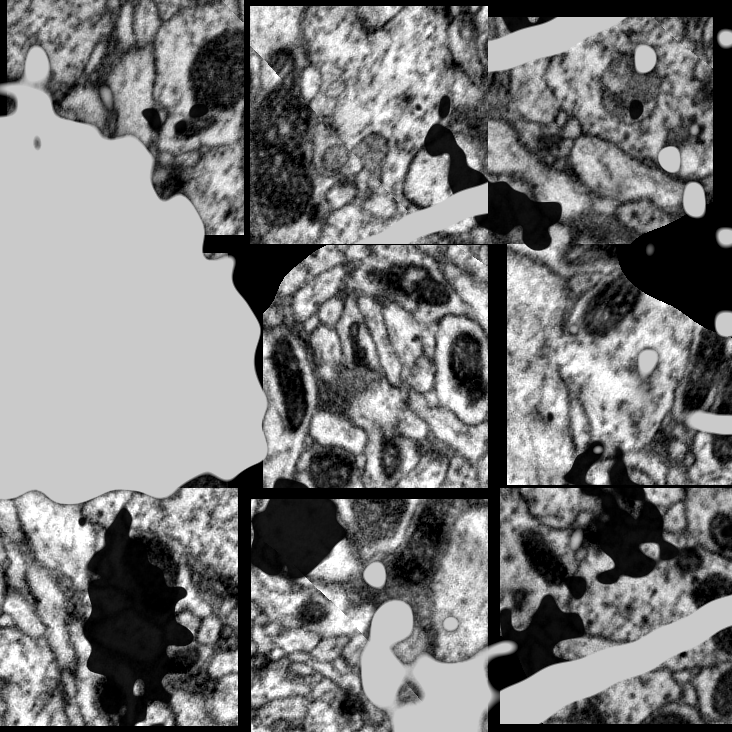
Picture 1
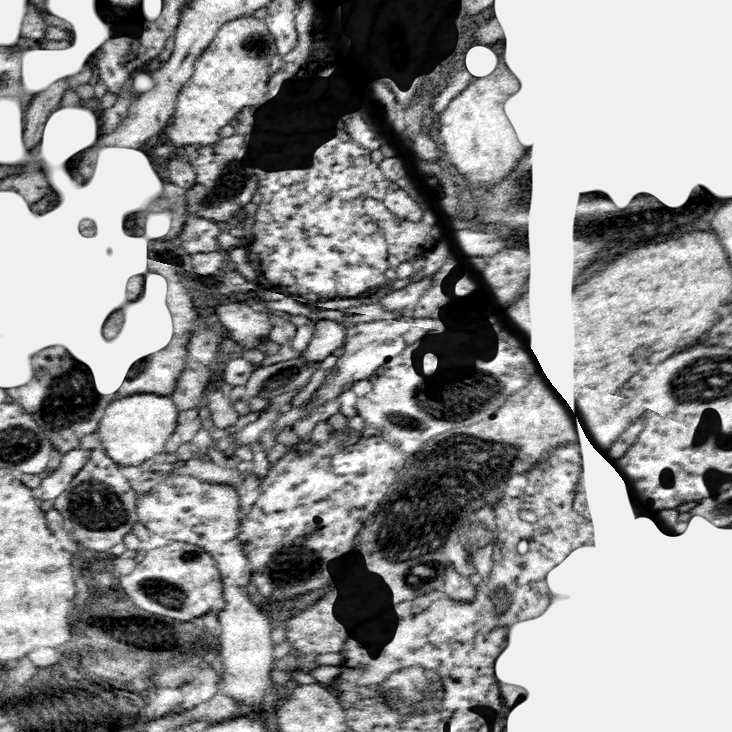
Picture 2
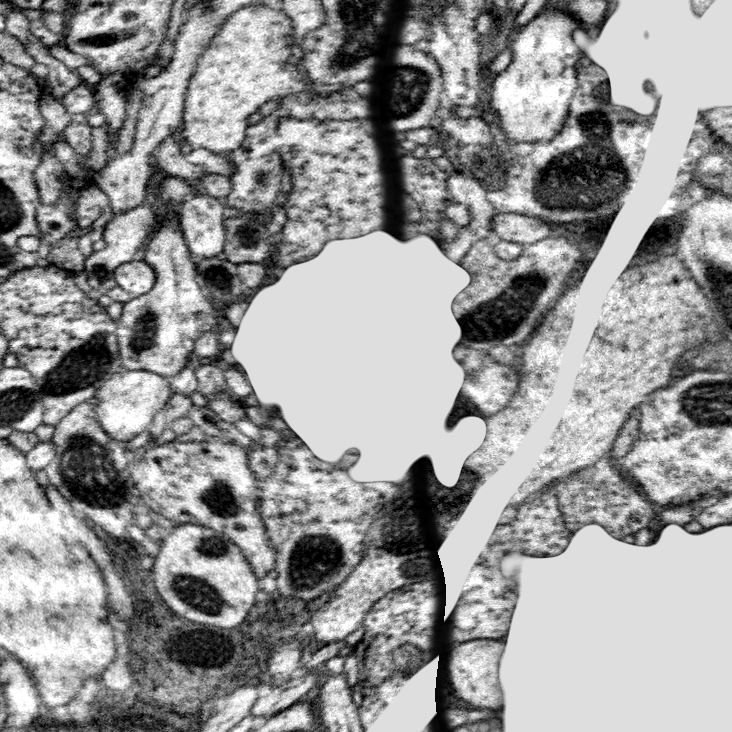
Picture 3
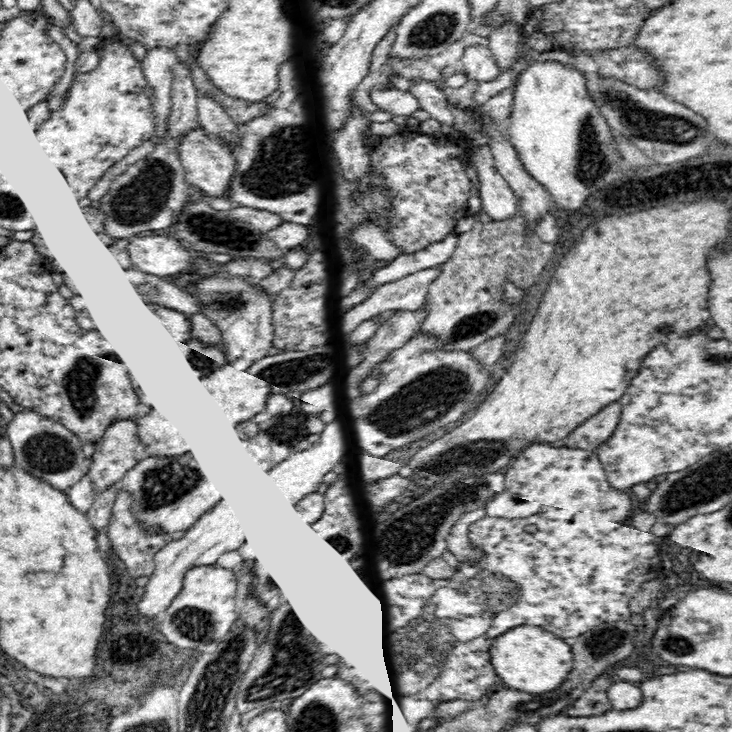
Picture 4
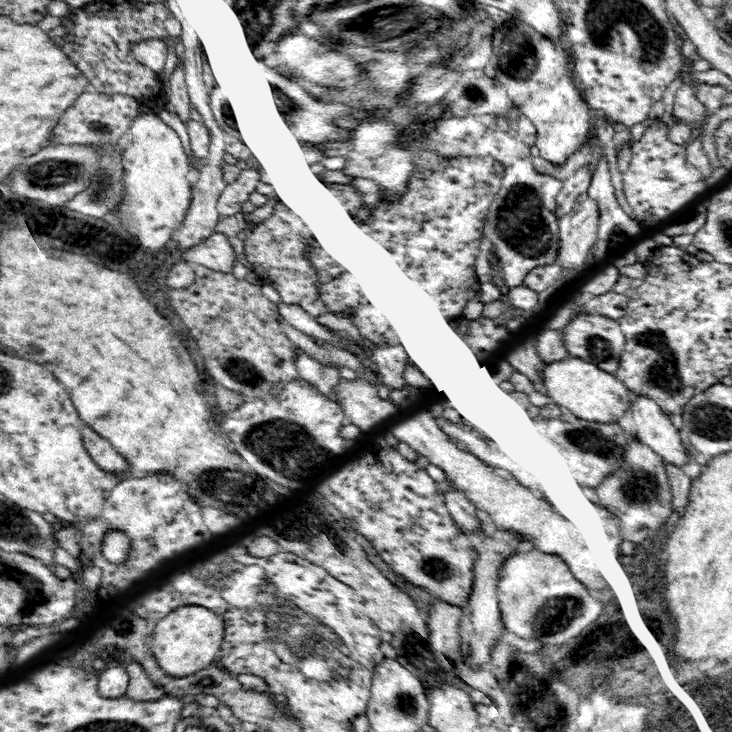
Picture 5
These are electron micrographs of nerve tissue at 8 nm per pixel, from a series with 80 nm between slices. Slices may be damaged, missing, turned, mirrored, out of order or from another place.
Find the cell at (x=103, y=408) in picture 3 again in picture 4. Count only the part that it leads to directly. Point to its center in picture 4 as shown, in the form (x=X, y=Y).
(x=231, y=395)

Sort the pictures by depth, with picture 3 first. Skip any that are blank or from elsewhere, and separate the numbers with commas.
3, 2, 1, 5, 4

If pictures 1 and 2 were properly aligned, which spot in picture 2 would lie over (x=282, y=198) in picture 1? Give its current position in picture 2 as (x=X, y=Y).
(x=410, y=527)

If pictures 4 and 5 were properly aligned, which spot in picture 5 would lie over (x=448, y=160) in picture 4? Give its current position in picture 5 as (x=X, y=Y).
(x=259, y=227)

